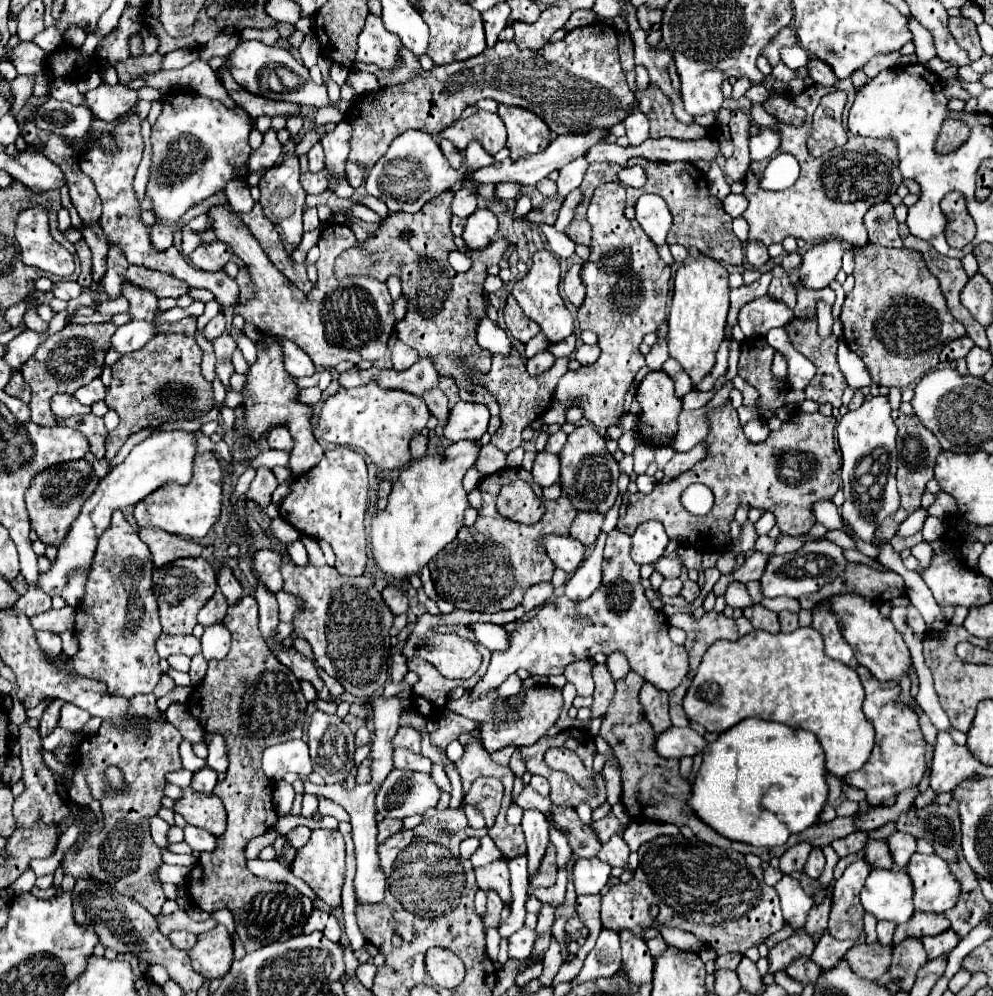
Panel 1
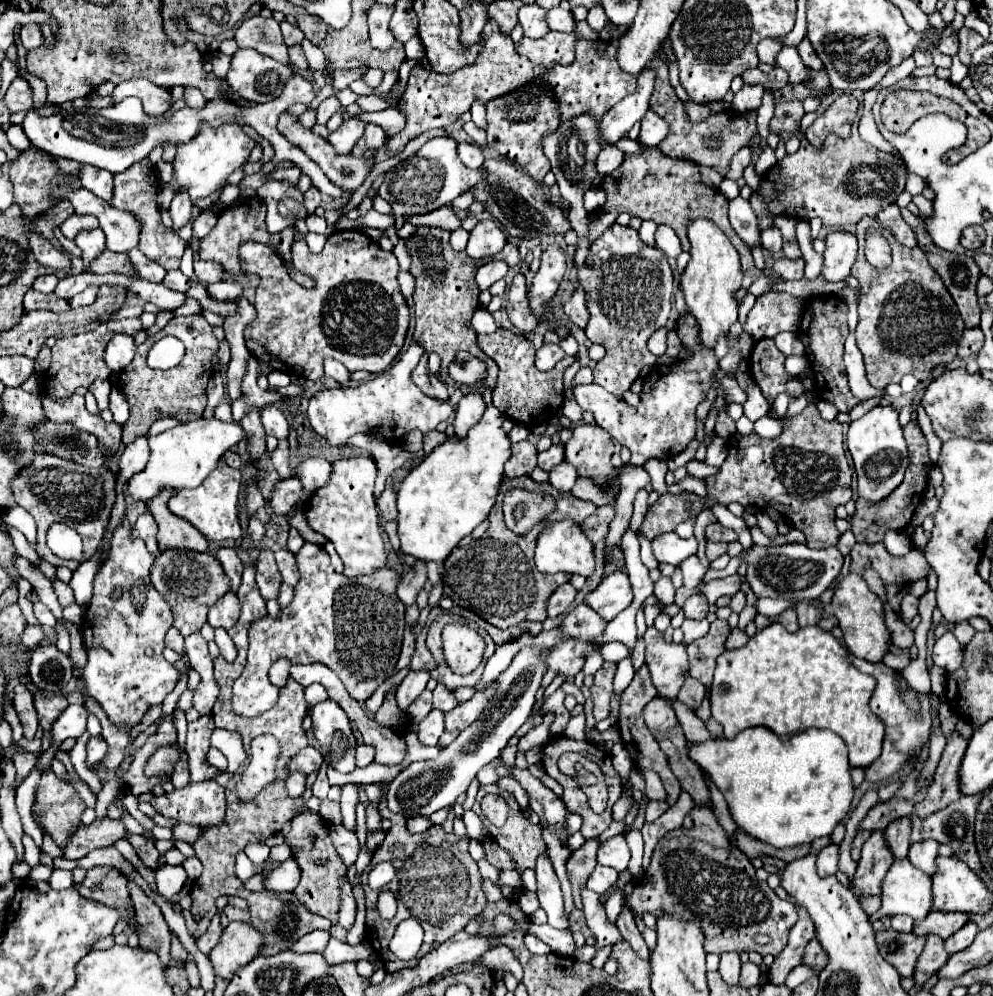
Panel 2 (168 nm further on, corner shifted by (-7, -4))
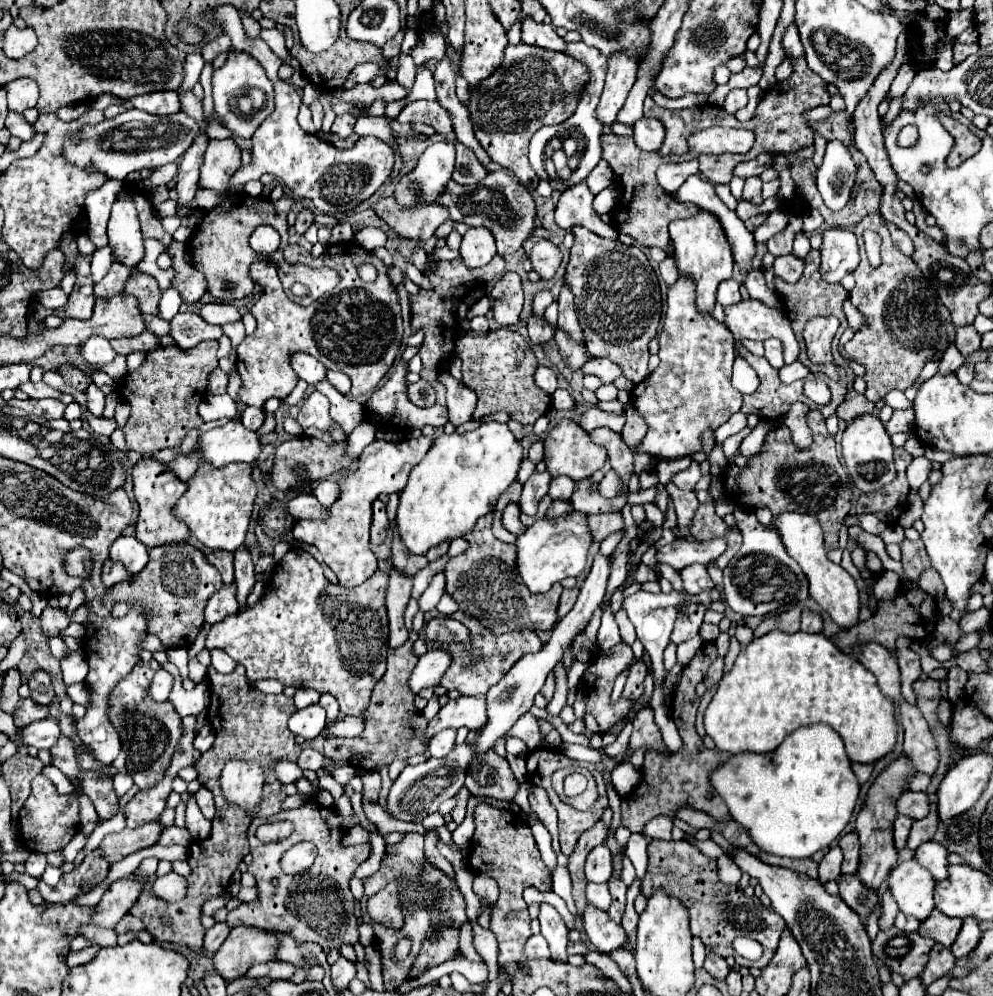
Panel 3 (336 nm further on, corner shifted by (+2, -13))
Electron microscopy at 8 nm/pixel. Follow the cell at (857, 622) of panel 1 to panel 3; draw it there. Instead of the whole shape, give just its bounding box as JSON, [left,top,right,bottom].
[772,513,860,627]

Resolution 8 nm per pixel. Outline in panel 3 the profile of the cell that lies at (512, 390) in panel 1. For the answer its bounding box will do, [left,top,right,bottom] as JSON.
[456,327,550,425]

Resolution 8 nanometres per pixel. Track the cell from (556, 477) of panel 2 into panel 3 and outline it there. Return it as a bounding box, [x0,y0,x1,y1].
[548,477,574,501]

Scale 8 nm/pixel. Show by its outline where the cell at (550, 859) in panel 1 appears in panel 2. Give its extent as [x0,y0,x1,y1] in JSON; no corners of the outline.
[567,842,599,908]

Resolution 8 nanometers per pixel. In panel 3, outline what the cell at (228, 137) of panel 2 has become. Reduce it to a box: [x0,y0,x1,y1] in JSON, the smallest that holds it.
[200,139,240,193]

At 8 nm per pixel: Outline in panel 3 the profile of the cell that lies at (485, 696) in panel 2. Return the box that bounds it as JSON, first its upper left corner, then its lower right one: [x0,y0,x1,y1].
[428,729,456,759]

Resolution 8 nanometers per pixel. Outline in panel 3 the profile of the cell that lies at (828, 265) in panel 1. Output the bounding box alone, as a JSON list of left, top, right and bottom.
[820,229,858,283]

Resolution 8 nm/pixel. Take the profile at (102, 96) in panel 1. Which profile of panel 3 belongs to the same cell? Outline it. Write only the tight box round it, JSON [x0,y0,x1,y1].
[130,91,180,115]

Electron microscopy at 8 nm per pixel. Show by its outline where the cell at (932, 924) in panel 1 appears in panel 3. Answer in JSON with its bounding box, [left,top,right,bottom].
[918,909,962,947]

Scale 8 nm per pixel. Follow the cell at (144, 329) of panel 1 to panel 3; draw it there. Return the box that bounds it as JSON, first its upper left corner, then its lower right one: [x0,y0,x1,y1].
[78,335,116,365]

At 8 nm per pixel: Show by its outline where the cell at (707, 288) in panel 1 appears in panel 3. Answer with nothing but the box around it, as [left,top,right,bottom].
[670,209,732,313]

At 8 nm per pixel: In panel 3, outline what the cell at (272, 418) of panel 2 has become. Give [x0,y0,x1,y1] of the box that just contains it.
[240,407,264,431]

